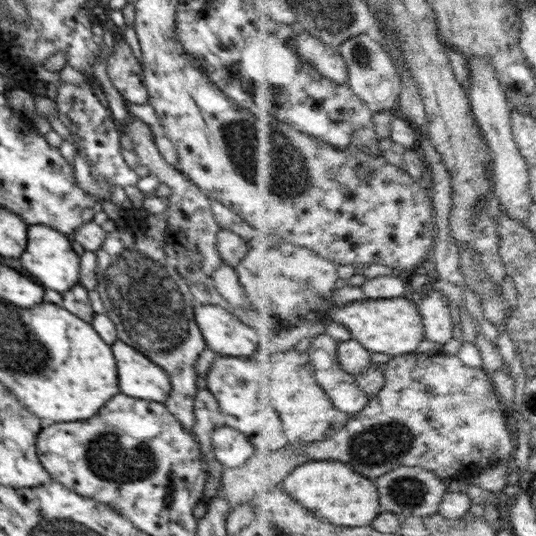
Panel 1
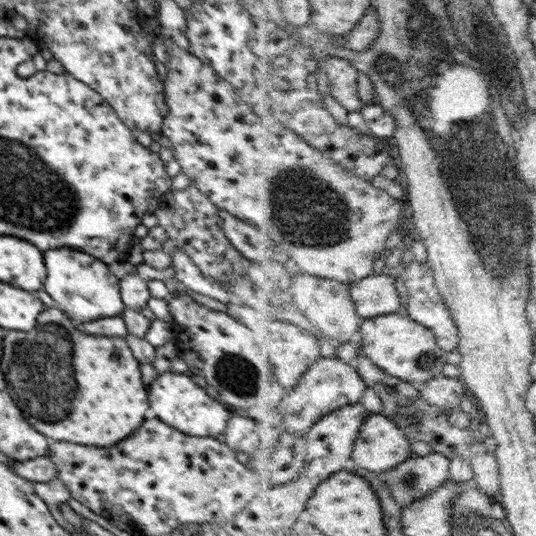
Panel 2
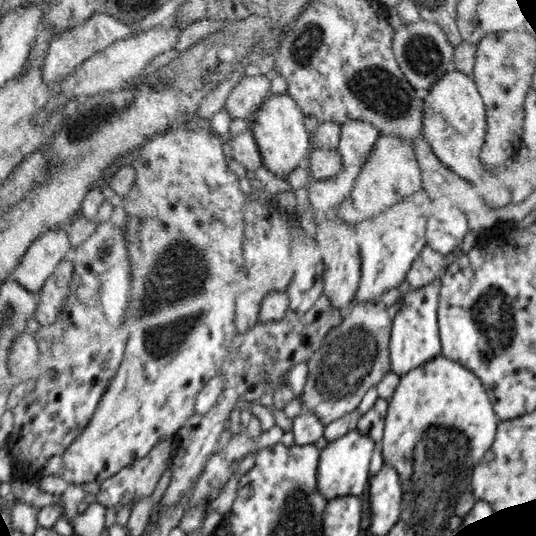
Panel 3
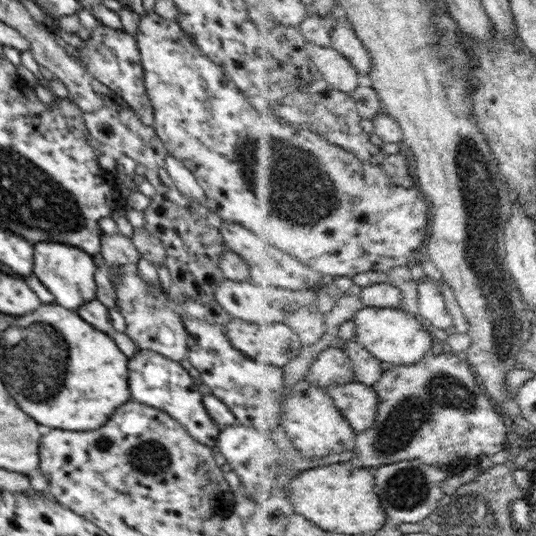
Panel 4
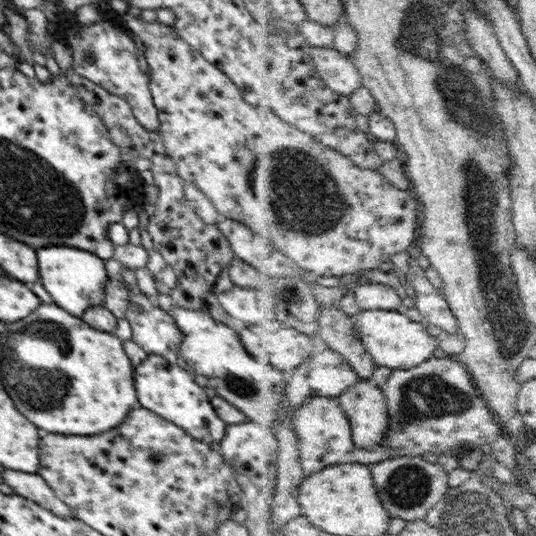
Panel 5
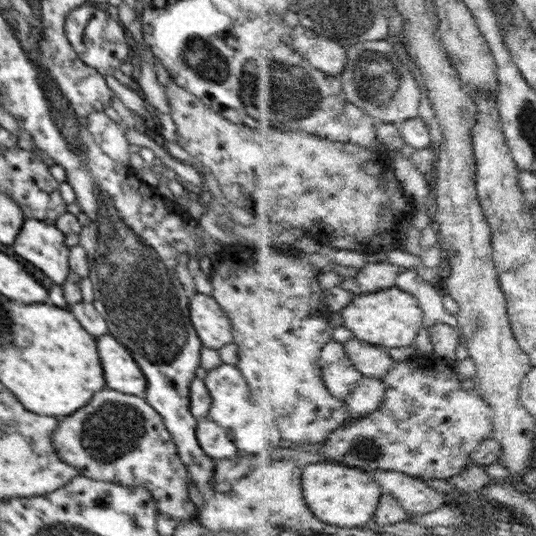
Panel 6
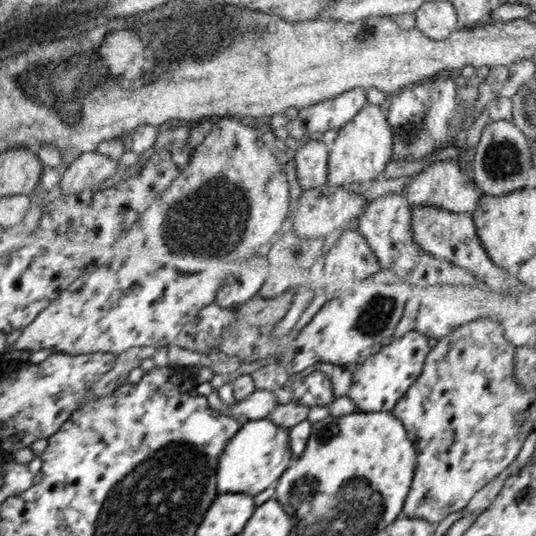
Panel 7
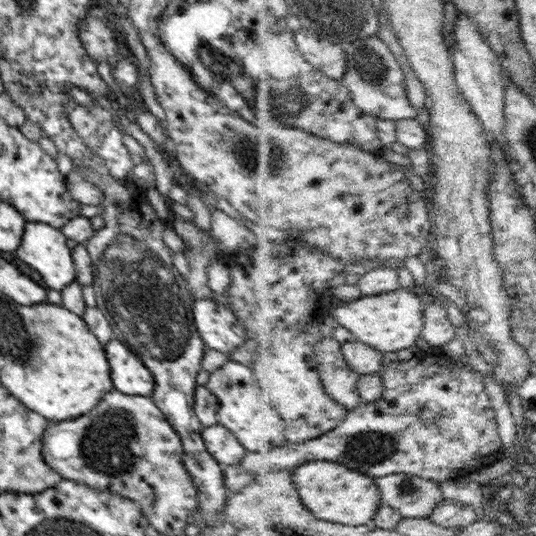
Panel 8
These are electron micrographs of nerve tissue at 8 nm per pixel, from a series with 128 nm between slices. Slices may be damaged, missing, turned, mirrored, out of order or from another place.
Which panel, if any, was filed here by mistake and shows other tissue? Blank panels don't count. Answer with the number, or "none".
none

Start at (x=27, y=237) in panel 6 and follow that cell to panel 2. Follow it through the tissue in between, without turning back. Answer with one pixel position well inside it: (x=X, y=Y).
(x=82, y=285)

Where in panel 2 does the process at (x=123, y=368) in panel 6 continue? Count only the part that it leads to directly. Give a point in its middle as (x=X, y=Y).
(x=180, y=403)

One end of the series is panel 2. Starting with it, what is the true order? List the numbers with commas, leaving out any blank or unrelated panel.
2, 7, 5, 4, 3, 1, 8, 6

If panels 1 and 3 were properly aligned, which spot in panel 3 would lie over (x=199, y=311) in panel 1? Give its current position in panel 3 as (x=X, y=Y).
(x=334, y=316)

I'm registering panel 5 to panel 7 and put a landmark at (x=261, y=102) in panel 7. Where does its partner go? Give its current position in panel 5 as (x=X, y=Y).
(x=431, y=238)

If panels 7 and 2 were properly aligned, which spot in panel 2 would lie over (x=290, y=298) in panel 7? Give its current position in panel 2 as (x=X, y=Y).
(x=241, y=294)

